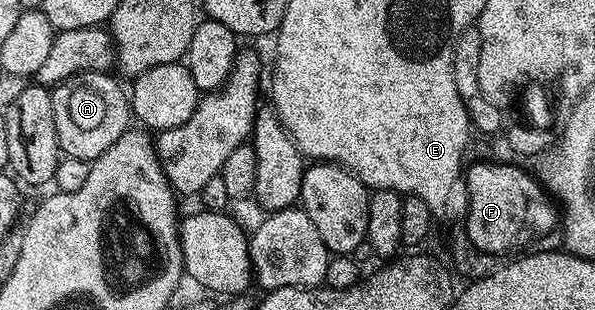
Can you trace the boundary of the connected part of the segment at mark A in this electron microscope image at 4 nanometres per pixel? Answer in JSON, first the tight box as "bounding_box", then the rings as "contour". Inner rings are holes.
{"bounding_box":[51,72,132,162],"contour":[[[110,72],[78,73],[51,89],[57,139],[66,156],[93,162],[109,151],[109,147],[113,147],[132,124],[128,94],[111,76]]]}

